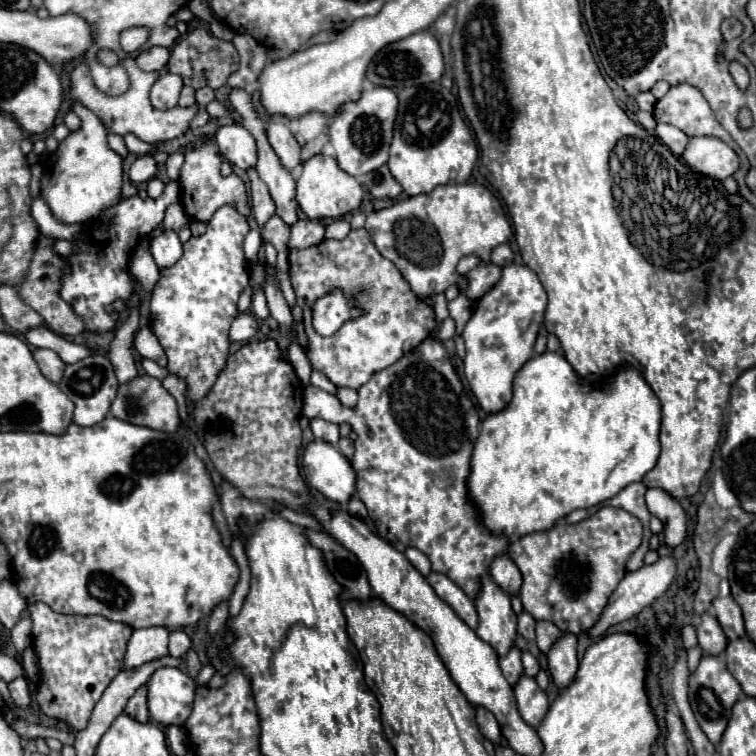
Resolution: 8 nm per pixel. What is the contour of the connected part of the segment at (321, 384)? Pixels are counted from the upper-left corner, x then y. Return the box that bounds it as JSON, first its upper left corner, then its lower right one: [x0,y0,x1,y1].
[312,370,336,394]

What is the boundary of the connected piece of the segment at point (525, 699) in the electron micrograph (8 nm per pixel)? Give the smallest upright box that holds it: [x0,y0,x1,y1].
[514,674,550,728]

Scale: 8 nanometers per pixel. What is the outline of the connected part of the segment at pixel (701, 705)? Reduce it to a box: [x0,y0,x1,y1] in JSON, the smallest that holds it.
[688,654,742,744]

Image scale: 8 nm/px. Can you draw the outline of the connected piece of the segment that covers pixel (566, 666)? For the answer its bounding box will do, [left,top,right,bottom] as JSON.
[548,632,578,686]

